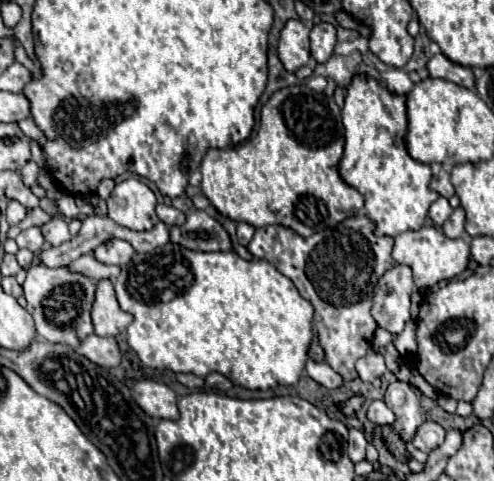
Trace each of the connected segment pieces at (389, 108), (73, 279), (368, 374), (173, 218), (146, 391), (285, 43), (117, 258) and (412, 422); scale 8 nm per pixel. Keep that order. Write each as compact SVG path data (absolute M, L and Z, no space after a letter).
M354 75L352 83L346 89L342 107L342 124L346 129L346 145L344 145L344 157L340 161L340 175L342 179L356 187L364 199L366 199L366 211L368 217L376 223L376 235L390 235L396 237L404 231L414 231L424 225L424 219L428 215L430 203L438 199L438 193L430 189L432 169L430 165L424 165L420 161L414 161L408 155L404 137L408 129L408 117L406 117L406 95L398 95L382 87L376 79L368 75Z
M32 265L26 271L26 281L22 287L24 287L24 297L28 301L26 311L34 319L38 337L44 337L52 343L68 343L76 347L80 341L84 341L88 335L94 333L94 325L90 321L90 309L94 303L96 281L92 281L90 277L72 273L68 265L54 269Z
M370 351L370 353L366 353L364 357L360 357L356 361L356 371L358 371L358 375L360 375L362 381L372 383L374 379L382 377L384 371L386 371L384 357L380 353L376 353L376 351Z
M158 205L156 207L156 215L160 221L164 221L168 227L172 225L182 225L186 221L186 215L178 209L174 209L172 205Z
M142 379L134 385L134 401L142 405L142 411L154 419L178 419L176 393L164 385L150 379Z
M290 19L282 33L278 43L278 57L286 71L296 71L298 67L304 67L310 63L310 43L308 43L310 29L298 21Z
M112 239L94 249L94 257L106 265L126 265L132 259L132 255L134 255L132 245L122 239Z
M390 383L384 393L384 403L396 415L396 427L404 443L410 443L416 435L416 429L426 421L426 415L420 409L420 401L410 383Z

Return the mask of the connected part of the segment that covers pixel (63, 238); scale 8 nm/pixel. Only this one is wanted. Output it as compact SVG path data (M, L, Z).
M56 213L56 215L52 215L52 219L48 221L48 223L44 223L42 227L42 235L44 235L44 239L50 243L50 245L62 245L62 243L66 243L66 241L70 241L70 231L68 231L68 223L66 223L66 219L60 215L60 213Z

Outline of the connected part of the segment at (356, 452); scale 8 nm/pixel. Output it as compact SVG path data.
M350 429L350 437L348 437L348 457L352 459L352 463L362 461L366 455L366 439L358 429Z

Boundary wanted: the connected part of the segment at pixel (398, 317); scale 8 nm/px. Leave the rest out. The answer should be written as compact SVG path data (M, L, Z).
M396 265L384 273L384 277L378 281L372 307L372 317L376 319L378 327L388 329L394 335L402 333L406 321L410 319L412 291L414 281L410 267Z

